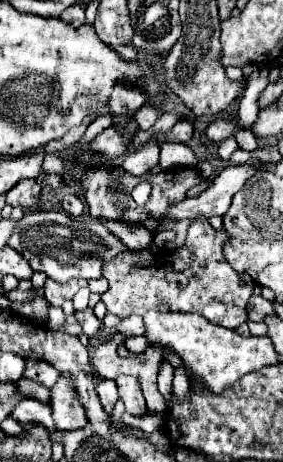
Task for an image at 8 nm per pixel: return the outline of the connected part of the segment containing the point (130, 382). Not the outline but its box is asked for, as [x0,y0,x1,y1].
[116,375,146,415]

